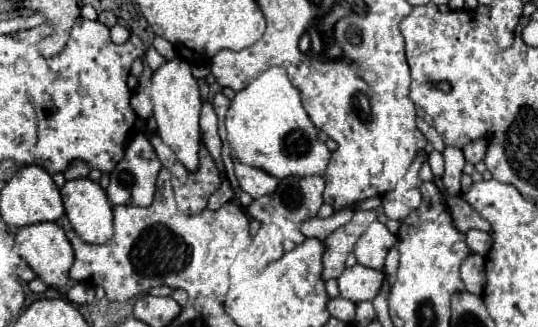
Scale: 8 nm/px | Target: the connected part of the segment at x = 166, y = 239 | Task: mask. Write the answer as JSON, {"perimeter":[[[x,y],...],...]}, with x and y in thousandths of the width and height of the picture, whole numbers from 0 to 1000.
{"perimeter":[[[312,514],[297,520],[286,618],[275,636],[260,636],[260,630],[216,630],[212,636],[212,722],[197,746],[175,752],[175,746],[156,740],[138,709],[138,697],[130,691],[123,661],[112,661],[104,679],[123,703],[123,722],[134,740],[138,771],[141,771],[138,807],[130,820],[130,850],[138,850],[145,862],[167,856],[171,869],[182,869],[197,887],[201,917],[219,917],[219,924],[234,924],[234,917],[249,911],[253,881],[271,881],[271,869],[283,869],[283,875],[309,869],[316,881],[346,887],[353,905],[353,930],[361,930],[364,942],[390,936],[398,917],[416,911],[416,899],[424,893],[424,820],[431,813],[439,777],[450,771],[450,758],[461,758],[468,740],[468,722],[461,709],[465,667],[457,661],[454,636],[439,612],[420,618],[405,642],[379,636],[375,648],[353,654],[353,661],[335,648],[327,630],[323,581],[316,569],[316,520]]]}

